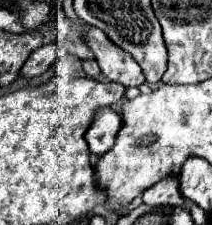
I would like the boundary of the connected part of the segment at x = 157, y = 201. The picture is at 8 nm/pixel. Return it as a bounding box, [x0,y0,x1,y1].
[143,177,193,205]

